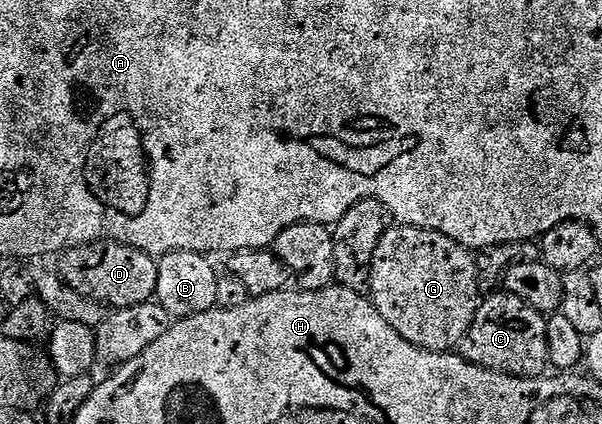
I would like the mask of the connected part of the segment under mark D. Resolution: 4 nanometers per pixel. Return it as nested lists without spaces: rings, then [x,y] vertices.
[[[115,241],[74,245],[60,254],[59,261],[59,276],[67,287],[110,310],[148,305],[156,298],[157,261],[129,245],[119,245]]]

